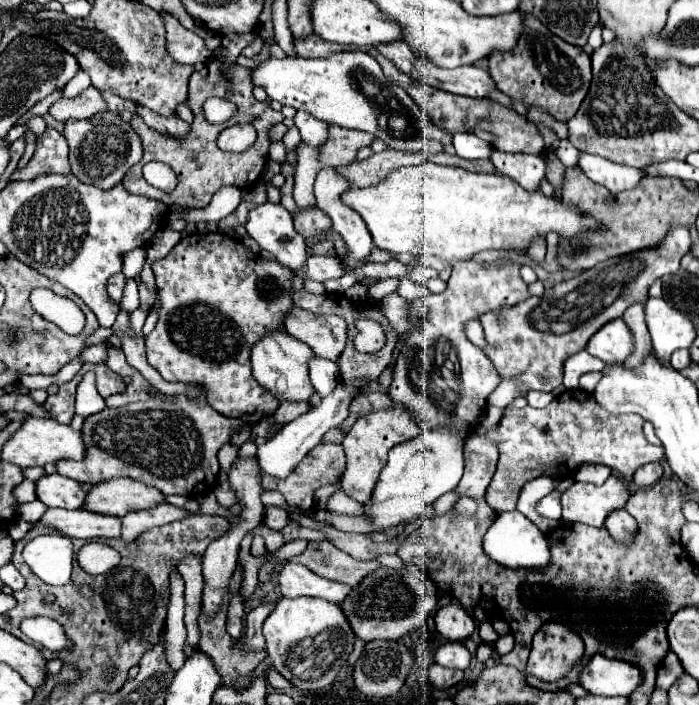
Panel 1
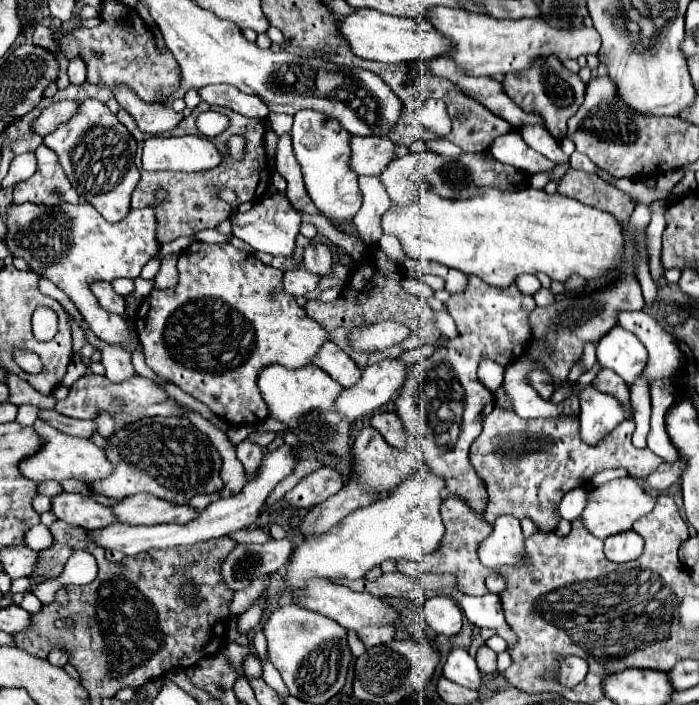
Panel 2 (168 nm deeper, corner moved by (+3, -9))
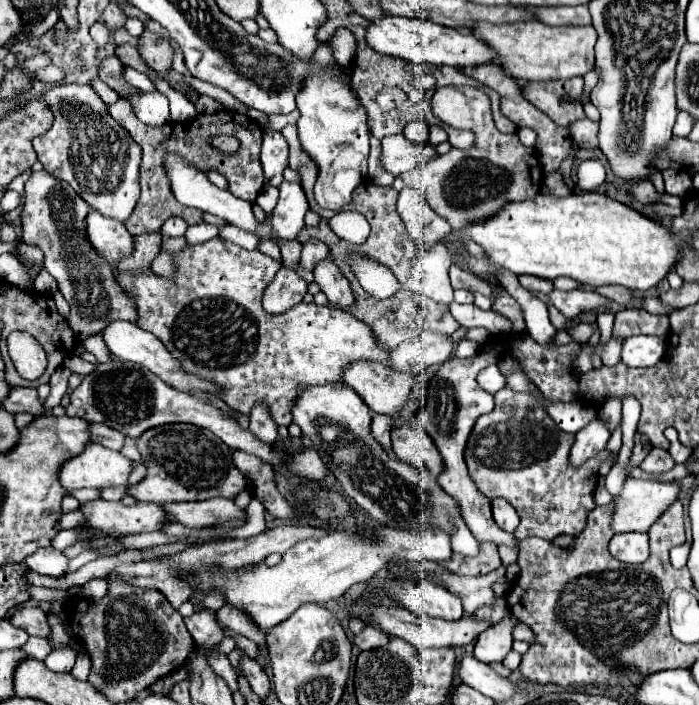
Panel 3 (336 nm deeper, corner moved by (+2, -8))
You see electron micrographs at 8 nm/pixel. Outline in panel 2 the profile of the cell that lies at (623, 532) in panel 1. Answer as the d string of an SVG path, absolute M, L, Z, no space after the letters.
M625 531L605 539L605 557L613 563L633 561L643 553L643 537L635 531Z

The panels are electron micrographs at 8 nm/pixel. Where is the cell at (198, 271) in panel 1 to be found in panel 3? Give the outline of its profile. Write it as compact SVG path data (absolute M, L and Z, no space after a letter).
M212 238L204 244L186 246L176 258L176 268L178 276L174 280L166 280L156 274L144 274L136 278L130 274L118 274L120 284L136 292L136 324L160 338L166 350L180 360L184 372L218 386L220 398L242 414L250 414L256 402L264 402L278 426L290 426L290 404L302 386L342 382L342 370L354 360L374 360L380 364L386 364L388 360L388 352L378 348L370 328L344 310L318 306L314 302L300 302L284 314L268 314L262 308L262 294L282 264L258 250L246 250L222 238Z

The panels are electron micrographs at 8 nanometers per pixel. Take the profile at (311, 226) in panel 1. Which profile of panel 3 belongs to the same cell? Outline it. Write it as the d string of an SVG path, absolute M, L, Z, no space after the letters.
M326 256L324 260L320 260L314 266L314 280L318 282L320 290L328 296L328 300L332 304L350 306L354 302L346 276L340 272L340 268L336 266L336 262L330 256Z

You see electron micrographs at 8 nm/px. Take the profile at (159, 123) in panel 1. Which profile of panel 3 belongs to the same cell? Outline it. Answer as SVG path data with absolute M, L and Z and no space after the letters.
M110 56L110 58L102 60L102 64L100 64L100 80L106 82L118 96L122 96L122 98L128 96L130 98L130 96L138 94L140 90L134 88L132 84L128 84L124 80L122 72L124 72L124 64L116 56Z

